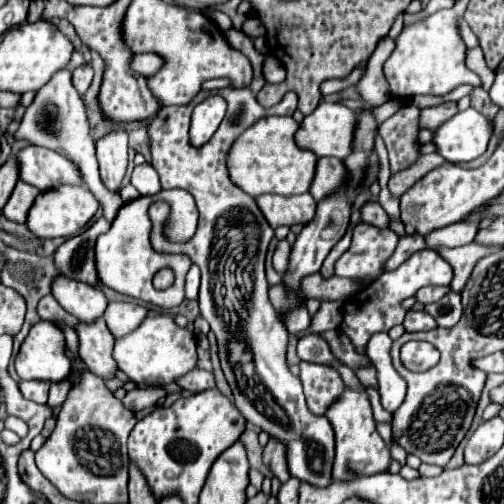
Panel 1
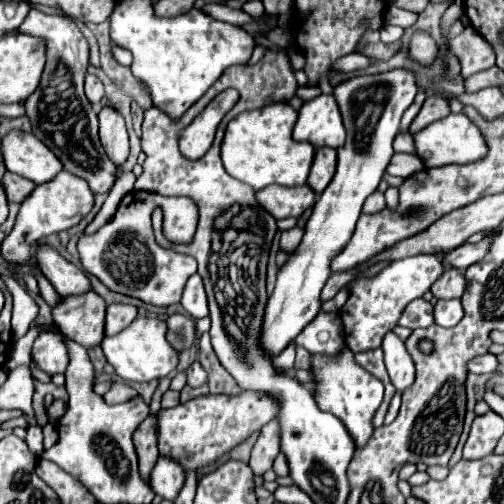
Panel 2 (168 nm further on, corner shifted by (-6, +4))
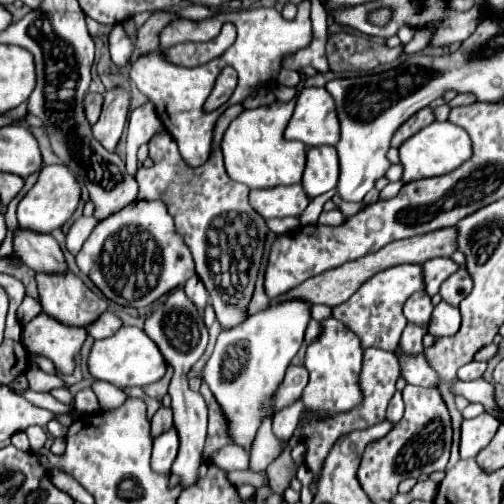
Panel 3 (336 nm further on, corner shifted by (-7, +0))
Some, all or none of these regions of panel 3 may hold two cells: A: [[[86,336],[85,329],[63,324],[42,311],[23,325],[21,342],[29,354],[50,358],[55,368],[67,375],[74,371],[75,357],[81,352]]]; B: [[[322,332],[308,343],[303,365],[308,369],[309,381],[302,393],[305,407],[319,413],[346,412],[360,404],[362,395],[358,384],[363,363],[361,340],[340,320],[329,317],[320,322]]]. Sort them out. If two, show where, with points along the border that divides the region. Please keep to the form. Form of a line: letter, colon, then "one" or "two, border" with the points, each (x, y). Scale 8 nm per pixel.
A: one
B: one

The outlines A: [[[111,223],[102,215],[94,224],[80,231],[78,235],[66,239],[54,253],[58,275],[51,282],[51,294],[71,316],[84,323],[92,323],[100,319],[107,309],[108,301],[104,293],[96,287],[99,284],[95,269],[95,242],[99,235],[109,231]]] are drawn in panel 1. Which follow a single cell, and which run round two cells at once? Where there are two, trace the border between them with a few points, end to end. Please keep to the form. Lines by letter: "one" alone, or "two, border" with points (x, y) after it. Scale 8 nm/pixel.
A: two, border (58, 273), (77, 279), (95, 286)

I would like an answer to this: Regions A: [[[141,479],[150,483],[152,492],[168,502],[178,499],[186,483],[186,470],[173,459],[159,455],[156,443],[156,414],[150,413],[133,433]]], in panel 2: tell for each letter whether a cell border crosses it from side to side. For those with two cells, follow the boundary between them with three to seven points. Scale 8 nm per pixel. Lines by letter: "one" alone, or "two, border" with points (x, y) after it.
A: two, border (160, 456), (150, 471), (150, 482)

